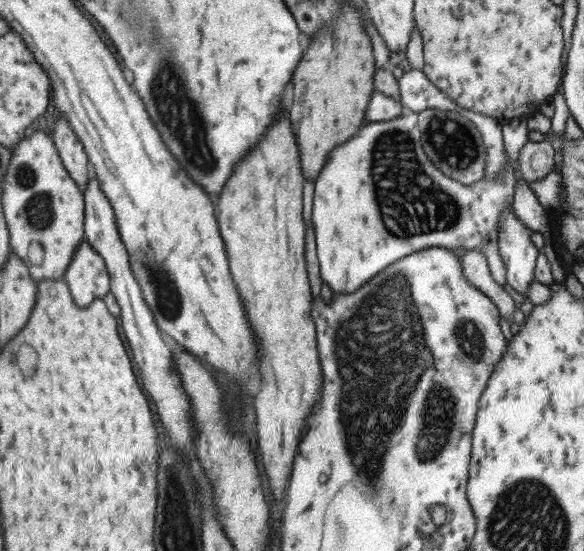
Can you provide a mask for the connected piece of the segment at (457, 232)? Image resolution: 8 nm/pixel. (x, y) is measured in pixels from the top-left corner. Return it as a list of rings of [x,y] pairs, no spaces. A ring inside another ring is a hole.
[[[406,111],[395,120],[366,122],[347,141],[337,145],[328,154],[313,183],[310,222],[314,229],[318,271],[332,294],[352,293],[403,256],[431,246],[440,246],[459,254],[474,248],[480,249],[491,278],[498,285],[505,286],[506,270],[498,253],[495,231],[499,213],[510,206],[516,190],[516,175],[508,156],[504,170],[491,180],[481,178],[468,185],[455,182],[435,168],[427,158],[420,143],[417,115]]]

